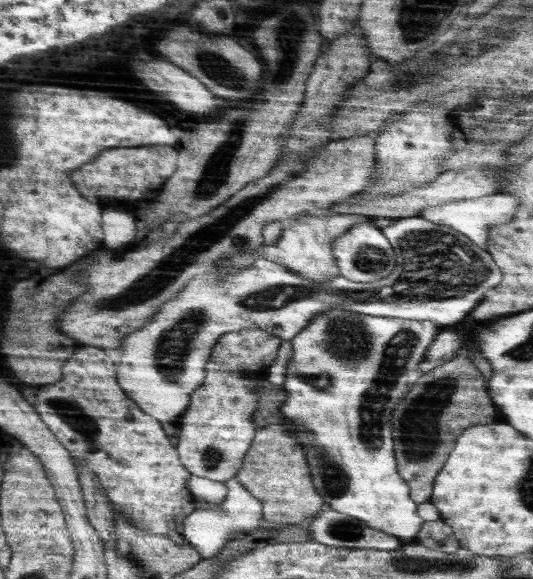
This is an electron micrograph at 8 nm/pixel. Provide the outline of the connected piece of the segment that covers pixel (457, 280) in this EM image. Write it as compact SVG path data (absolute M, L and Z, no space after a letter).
M392 218L392 224L382 227L380 231L386 235L395 250L396 266L388 278L374 282L352 282L338 275L332 277L330 281L318 283L298 275L296 271L280 263L262 257L256 258L253 265L235 274L228 275L228 272L222 274L218 269L214 269L206 275L196 276L176 297L168 299L156 311L156 315L152 315L150 321L146 321L138 331L132 331L124 337L122 345L118 348L117 359L120 361L116 372L118 386L128 398L132 398L138 404L140 410L162 423L165 426L166 436L171 438L174 429L170 428L170 425L188 406L190 394L204 385L207 359L211 356L212 347L220 335L258 327L266 332L271 331L282 338L282 341L290 341L310 324L310 320L314 320L318 314L330 308L388 319L434 321L439 326L448 328L446 324L460 322L464 316L468 316L502 280L501 270L488 251L476 246L467 236L455 232L449 226L438 226L430 221L426 222L424 218Z

